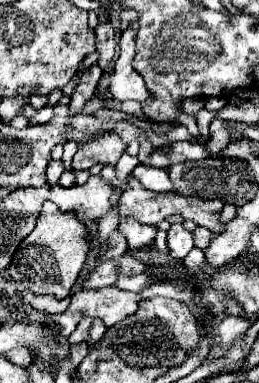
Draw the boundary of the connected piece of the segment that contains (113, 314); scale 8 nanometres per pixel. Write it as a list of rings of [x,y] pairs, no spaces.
[[[114,286],[102,290],[80,290],[72,296],[72,302],[62,314],[52,314],[52,322],[59,327],[58,335],[67,338],[75,330],[82,316],[100,318],[106,326],[114,326],[126,316],[138,312],[140,302],[144,298],[140,294],[122,292]]]

